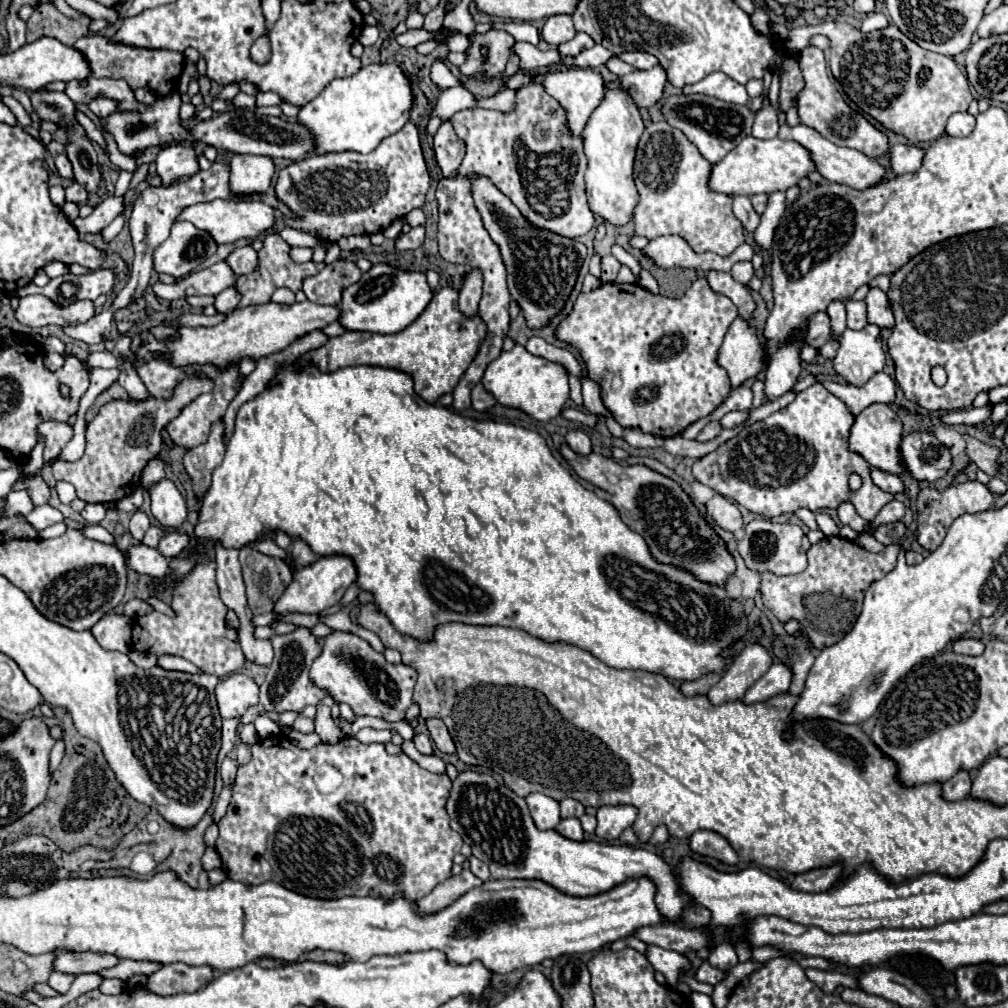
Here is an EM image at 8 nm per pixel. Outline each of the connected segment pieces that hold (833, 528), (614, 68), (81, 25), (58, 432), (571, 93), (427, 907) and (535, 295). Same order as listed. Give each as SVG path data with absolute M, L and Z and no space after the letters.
M816 513L816 522L826 537L839 535L839 528L829 515Z
M612 56L608 62L606 62L606 68L612 72L612 74L616 74L618 78L622 78L624 74L628 74L628 72L632 72L634 68L632 66L628 66L628 64L624 64L618 56Z
M44 2L34 8L32 16L28 18L28 32L26 40L34 42L42 36L52 36L58 38L60 42L72 46L78 38L90 34L90 22L92 18L82 14L80 18L68 18L58 12L54 2Z
M44 420L44 422L40 422L40 426L36 430L36 436L44 442L44 462L50 462L72 440L74 428L68 422Z
M572 68L566 72L548 70L542 86L564 108L570 136L578 136L582 132L588 116L604 98L602 76L582 68Z
M468 868L462 870L462 874L458 876L450 876L448 880L440 882L428 896L420 898L420 912L438 912L440 908L446 908L448 904L452 904L454 900L458 900L464 892L478 888L480 884L484 884L478 876L474 876Z
M474 174L468 178L472 180L474 206L480 212L482 224L492 242L498 246L506 266L512 300L518 302L528 328L538 330L548 326L556 312L562 312L570 292L574 290L580 266L586 260L586 246L574 238L566 238L530 224L512 204L512 200L504 196L488 176Z

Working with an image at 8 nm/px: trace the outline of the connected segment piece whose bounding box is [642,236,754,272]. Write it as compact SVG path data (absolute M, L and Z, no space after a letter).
M660 236L656 240L652 240L644 250L646 256L650 256L656 266L660 268L694 268L694 270L722 270L722 272L730 272L732 264L738 260L752 260L752 246L750 244L742 244L740 248L736 248L734 254L730 254L728 258L722 258L714 252L704 252L704 254L696 254L692 252L692 248L688 246L688 242L680 236Z

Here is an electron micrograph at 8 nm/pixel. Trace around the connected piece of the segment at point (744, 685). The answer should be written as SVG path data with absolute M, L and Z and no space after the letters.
M748 644L736 662L726 670L722 680L714 684L708 692L712 704L724 704L730 700L740 700L746 690L772 666L774 656L760 644Z

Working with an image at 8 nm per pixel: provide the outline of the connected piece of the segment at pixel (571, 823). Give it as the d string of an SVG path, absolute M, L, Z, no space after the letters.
M578 818L560 820L560 824L556 826L556 832L560 832L562 836L568 836L570 840L582 840L584 838L584 830L582 830Z

